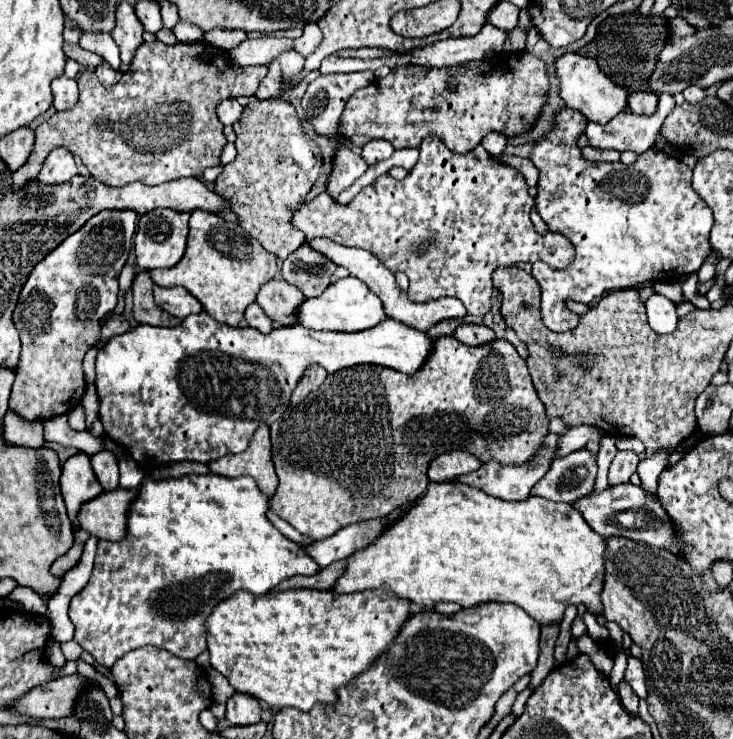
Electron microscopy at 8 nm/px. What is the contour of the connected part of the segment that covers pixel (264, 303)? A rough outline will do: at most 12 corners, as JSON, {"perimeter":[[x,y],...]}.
{"perimeter":[[272,279],[258,305],[278,325],[296,325],[302,293]]}

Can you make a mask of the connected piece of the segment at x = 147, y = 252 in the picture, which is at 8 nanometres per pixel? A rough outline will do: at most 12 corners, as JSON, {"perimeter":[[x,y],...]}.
{"perimeter":[[190,213],[140,217],[134,247],[142,269],[184,257]]}

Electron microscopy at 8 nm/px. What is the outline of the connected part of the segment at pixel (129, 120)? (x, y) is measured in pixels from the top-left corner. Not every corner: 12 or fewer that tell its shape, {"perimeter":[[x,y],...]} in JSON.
{"perimeter":[[208,43],[136,49],[120,83],[36,129],[12,191],[52,149],[110,187],[200,177],[220,161],[222,99],[266,67]]}

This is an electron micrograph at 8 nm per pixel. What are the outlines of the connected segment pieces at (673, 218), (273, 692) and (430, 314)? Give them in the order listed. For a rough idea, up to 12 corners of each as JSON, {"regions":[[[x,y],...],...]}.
{"regions":[[[586,117],[538,141],[536,209],[576,249],[532,265],[542,319],[568,299],[696,273],[712,253],[692,169],[660,149],[586,161]],[[242,591],[206,619],[210,665],[272,709],[334,705],[410,603]],[[328,239],[310,247],[382,299],[388,317],[426,331],[462,319],[452,297],[414,303],[372,253]]]}

